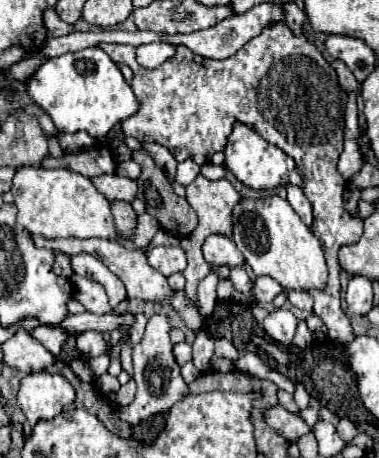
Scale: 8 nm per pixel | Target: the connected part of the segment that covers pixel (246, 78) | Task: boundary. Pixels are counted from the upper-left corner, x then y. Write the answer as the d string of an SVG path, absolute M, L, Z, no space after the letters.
M274 23L272 27L264 29L258 37L250 39L248 43L242 45L232 57L228 59L206 59L196 53L192 53L186 45L178 45L174 57L170 57L162 67L158 69L144 69L136 61L136 47L132 45L108 45L100 43L106 53L116 63L126 63L134 71L132 79L132 89L134 95L138 97L140 109L134 117L126 119L120 123L124 135L136 137L144 143L160 143L164 145L176 161L186 161L192 159L198 165L204 165L210 161L210 157L216 151L222 151L226 145L226 139L230 135L230 129L234 121L242 121L248 127L252 127L258 135L262 135L268 143L280 147L286 155L290 155L296 165L300 165L302 177L304 177L304 193L308 201L312 203L312 233L318 237L324 255L326 255L326 265L328 265L328 281L324 289L310 289L308 293L314 299L314 313L324 321L328 327L328 337L334 343L348 343L354 339L352 327L348 317L344 315L340 307L340 265L338 265L338 249L340 245L354 243L362 237L362 219L358 215L350 215L344 209L344 191L346 191L346 181L340 177L336 171L338 157L342 153L342 141L344 141L344 109L346 109L346 99L348 93L338 85L336 71L332 65L322 57L322 53L316 49L316 45L302 37L294 37L286 23Z

